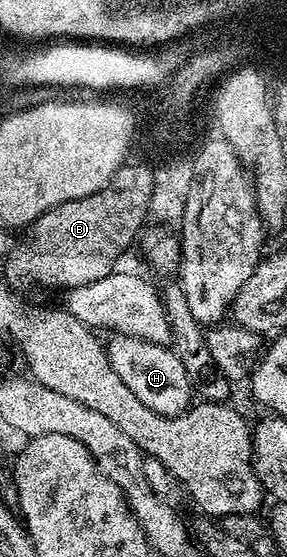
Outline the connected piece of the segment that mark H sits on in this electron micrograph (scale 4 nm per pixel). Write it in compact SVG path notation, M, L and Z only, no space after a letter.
M117 334L110 338L110 341L105 341L104 347L112 362L112 370L120 374L124 386L128 386L128 390L132 390L132 394L136 394L136 398L140 398L140 402L148 406L148 410L156 410L156 414L165 416L178 416L191 407L192 376L173 347Z

